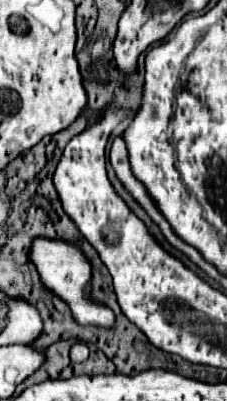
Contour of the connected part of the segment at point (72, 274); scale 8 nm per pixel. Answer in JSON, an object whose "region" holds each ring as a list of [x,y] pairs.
{"region":[[[35,240],[33,248],[31,248],[31,260],[35,262],[35,266],[39,268],[43,286],[51,292],[55,292],[59,298],[67,300],[75,320],[79,324],[99,324],[99,326],[111,326],[113,324],[113,312],[109,308],[105,308],[103,304],[91,302],[89,294],[87,294],[87,286],[91,280],[91,264],[89,260],[85,260],[85,256],[81,254],[81,250],[71,244],[71,242],[63,242],[63,240]]]}

